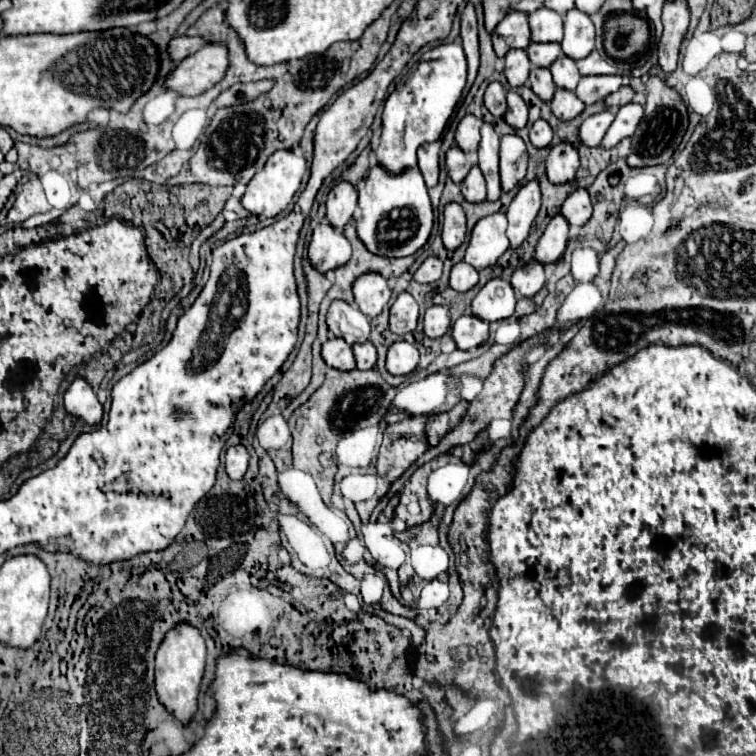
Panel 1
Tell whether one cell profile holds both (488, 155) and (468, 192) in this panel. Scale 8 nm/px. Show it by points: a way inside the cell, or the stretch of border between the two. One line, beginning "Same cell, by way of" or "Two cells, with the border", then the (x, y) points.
Two cells, with the border (476, 162), (479, 164), (479, 167), (481, 168), (483, 175), (485, 176), (486, 199)

